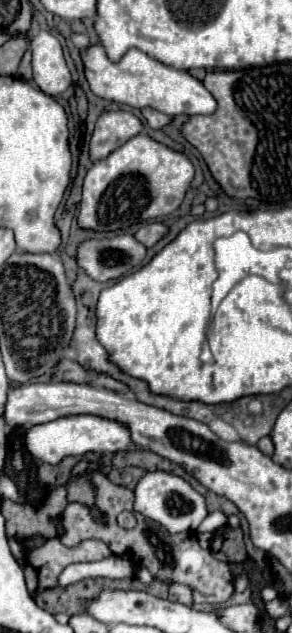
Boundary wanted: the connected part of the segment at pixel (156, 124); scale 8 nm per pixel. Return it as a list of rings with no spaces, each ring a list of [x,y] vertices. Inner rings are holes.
[[[142,108],[140,112],[142,112],[142,116],[146,118],[148,126],[154,128],[154,130],[160,130],[162,126],[166,126],[166,124],[170,122],[170,116],[166,116],[166,114],[162,114],[162,112],[154,110],[154,108]]]

